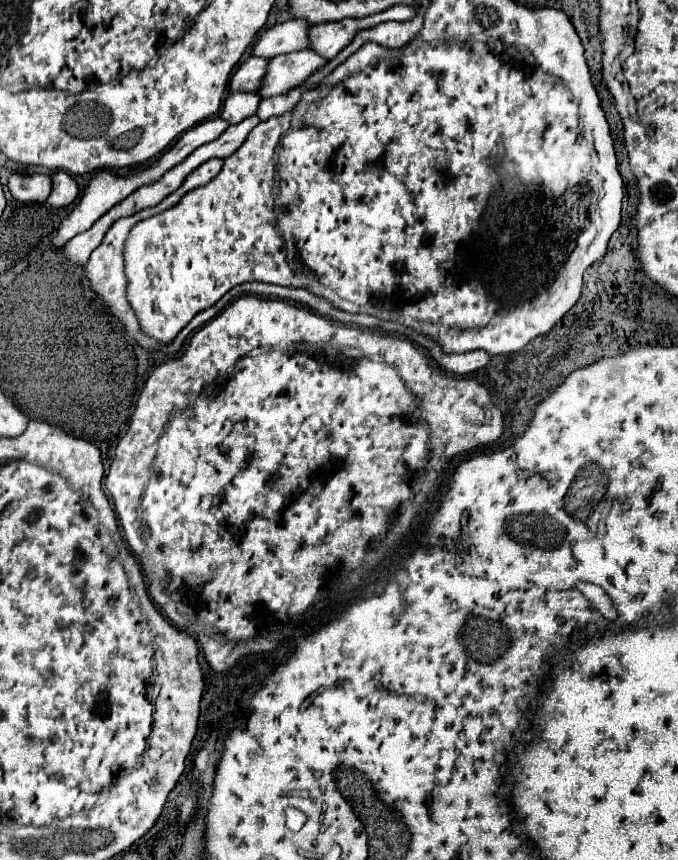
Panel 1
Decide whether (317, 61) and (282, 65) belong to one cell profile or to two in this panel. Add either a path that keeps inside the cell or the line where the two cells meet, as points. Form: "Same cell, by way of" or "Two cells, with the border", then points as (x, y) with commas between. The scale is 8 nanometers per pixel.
Same cell, by way of (288, 75)

